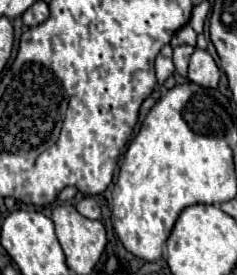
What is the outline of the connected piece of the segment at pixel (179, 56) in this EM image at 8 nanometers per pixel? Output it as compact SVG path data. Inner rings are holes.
M179 45L173 49L173 63L175 63L175 71L179 75L187 75L187 63L189 63L189 57L191 53L195 51L193 45Z

